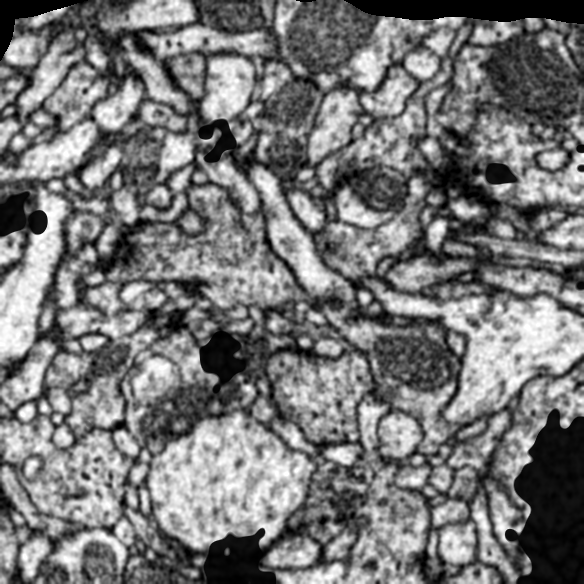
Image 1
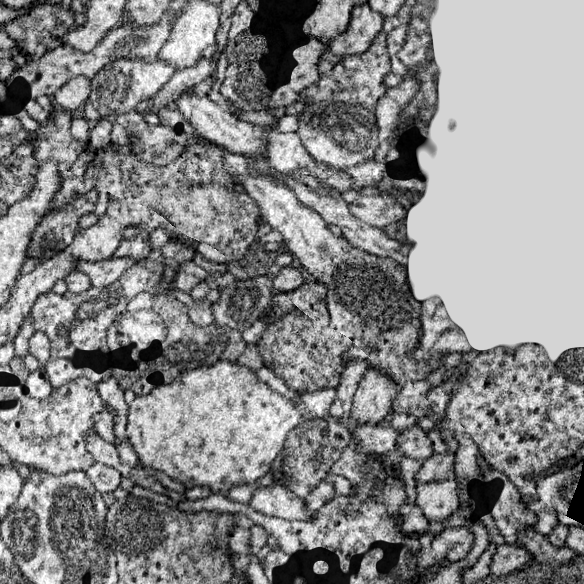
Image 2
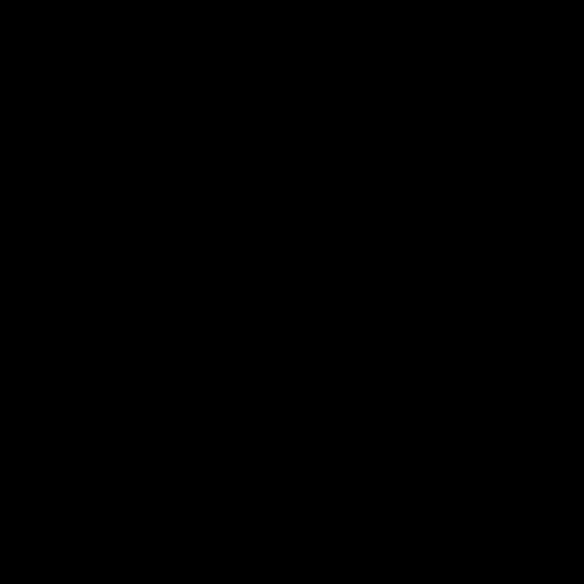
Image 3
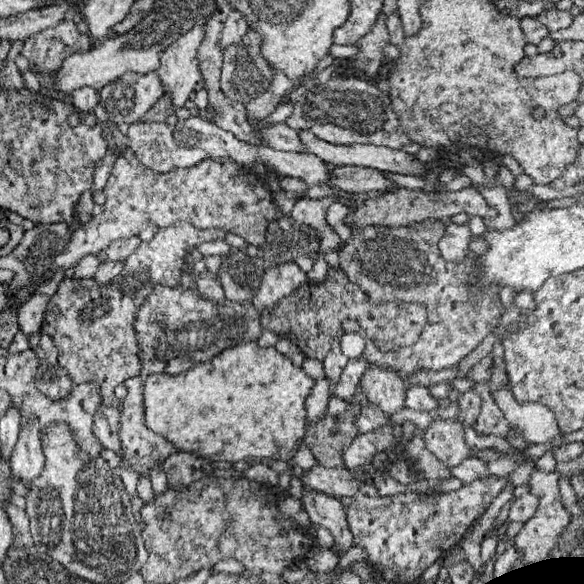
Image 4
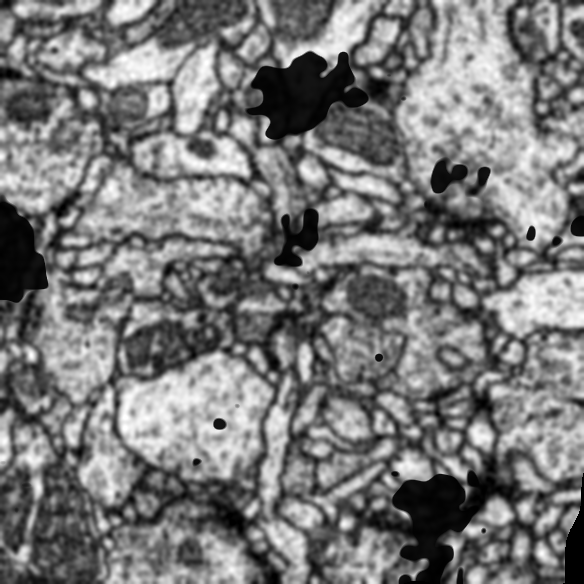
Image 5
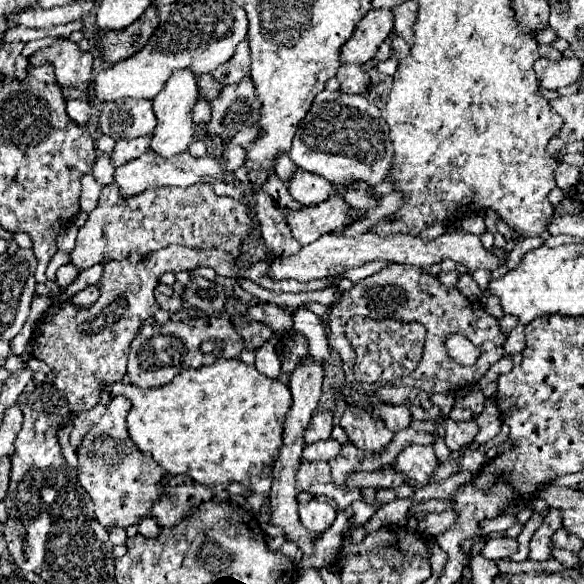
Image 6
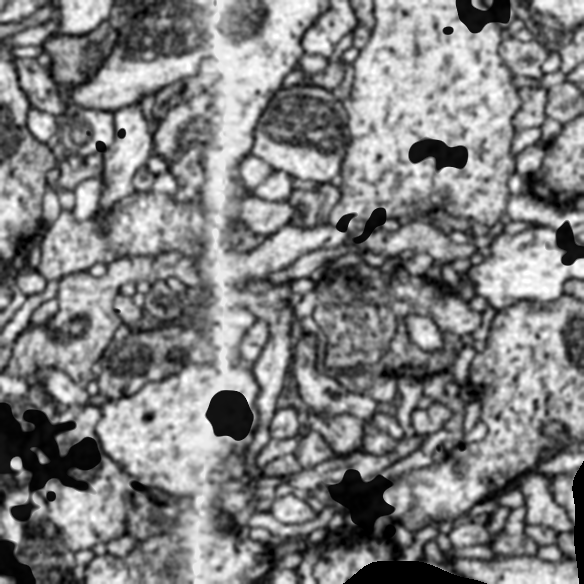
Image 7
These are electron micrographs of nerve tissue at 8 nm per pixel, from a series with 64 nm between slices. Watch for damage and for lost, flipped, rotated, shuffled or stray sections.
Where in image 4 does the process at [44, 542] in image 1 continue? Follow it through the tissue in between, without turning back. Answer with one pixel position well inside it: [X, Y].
[27, 464]

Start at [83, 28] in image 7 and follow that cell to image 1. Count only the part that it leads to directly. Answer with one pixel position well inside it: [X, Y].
[113, 114]

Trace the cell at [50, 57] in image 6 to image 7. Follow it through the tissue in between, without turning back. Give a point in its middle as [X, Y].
[35, 81]

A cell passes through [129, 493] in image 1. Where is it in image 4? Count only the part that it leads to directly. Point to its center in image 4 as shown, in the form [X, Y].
[92, 322]

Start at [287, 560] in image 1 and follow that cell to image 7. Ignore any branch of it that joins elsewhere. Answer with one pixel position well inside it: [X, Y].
[289, 510]

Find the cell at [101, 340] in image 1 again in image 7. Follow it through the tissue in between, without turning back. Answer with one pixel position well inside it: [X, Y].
[32, 284]

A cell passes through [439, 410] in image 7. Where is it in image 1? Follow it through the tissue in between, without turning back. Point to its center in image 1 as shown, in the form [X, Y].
[455, 511]

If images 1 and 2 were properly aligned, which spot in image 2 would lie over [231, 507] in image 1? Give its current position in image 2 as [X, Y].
[217, 442]

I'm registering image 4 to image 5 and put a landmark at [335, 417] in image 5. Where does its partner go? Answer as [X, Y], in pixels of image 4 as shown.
[371, 394]

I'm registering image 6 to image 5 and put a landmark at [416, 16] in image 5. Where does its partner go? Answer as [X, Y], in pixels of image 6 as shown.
[404, 9]

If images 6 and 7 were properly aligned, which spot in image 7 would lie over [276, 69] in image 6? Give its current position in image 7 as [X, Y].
[233, 60]

